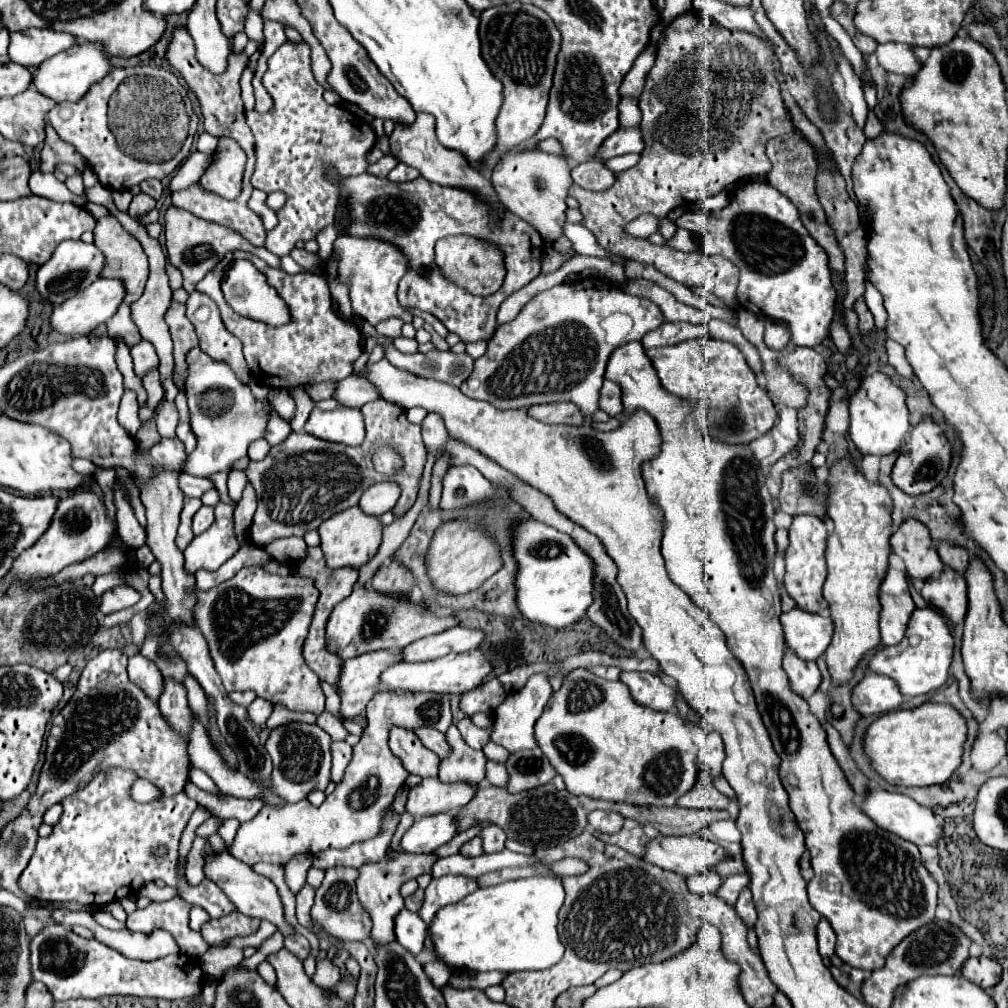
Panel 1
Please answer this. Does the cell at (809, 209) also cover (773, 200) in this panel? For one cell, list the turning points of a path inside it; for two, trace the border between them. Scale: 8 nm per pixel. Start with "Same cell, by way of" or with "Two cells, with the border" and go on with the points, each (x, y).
Two cells, with the border (767, 181), (776, 190), (784, 194), (786, 198), (789, 198), (792, 204), (796, 205), (804, 226), (828, 255), (830, 268)

